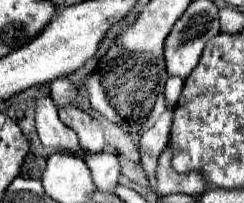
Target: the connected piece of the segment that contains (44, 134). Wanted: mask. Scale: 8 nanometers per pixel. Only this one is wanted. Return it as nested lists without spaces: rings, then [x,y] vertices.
[[[46,87],[36,97],[36,129],[42,145],[52,147],[56,151],[74,153],[82,159],[90,157],[90,153],[80,147],[76,133],[58,119],[58,109],[46,93]]]

